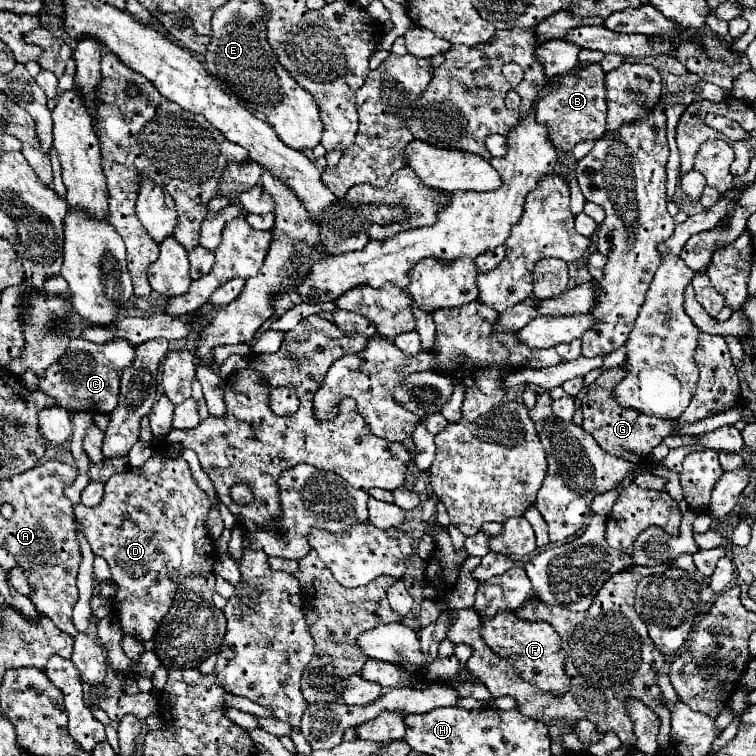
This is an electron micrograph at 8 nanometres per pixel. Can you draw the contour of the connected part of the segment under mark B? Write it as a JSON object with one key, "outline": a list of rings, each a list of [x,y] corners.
{"outline":[[[592,63],[580,69],[576,75],[556,75],[548,81],[550,91],[544,99],[536,103],[536,119],[546,123],[550,129],[550,139],[558,151],[570,151],[578,141],[600,139],[606,125],[606,93],[604,93],[604,71],[600,65]]]}

